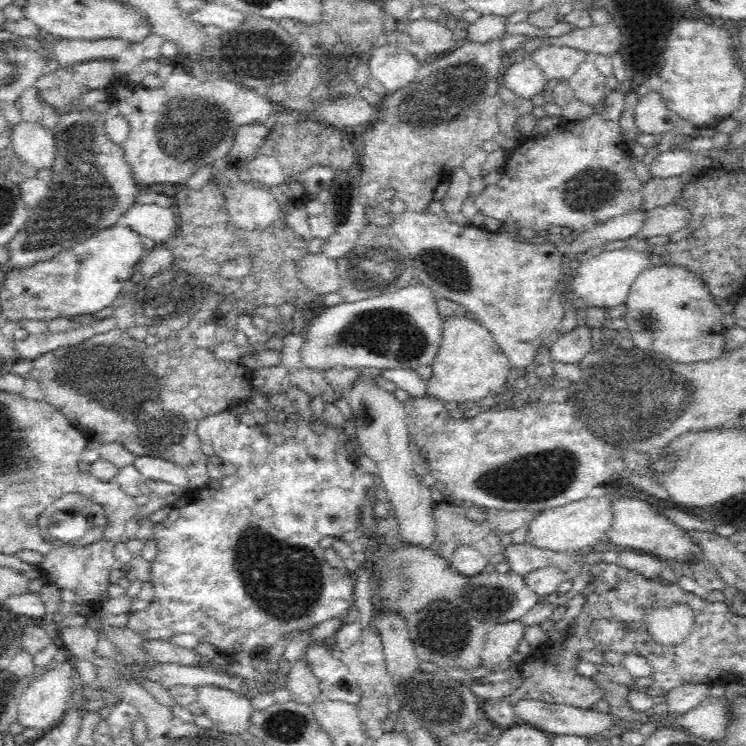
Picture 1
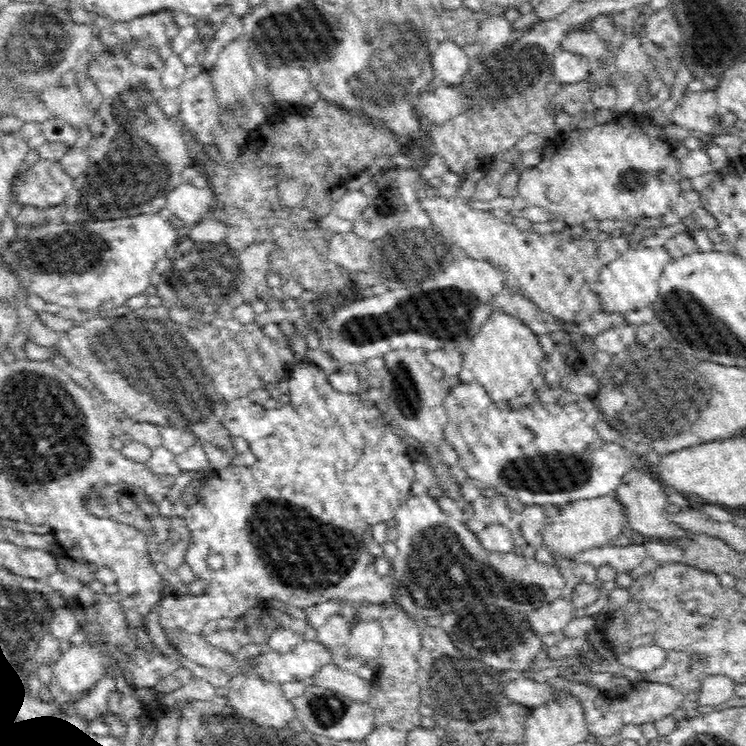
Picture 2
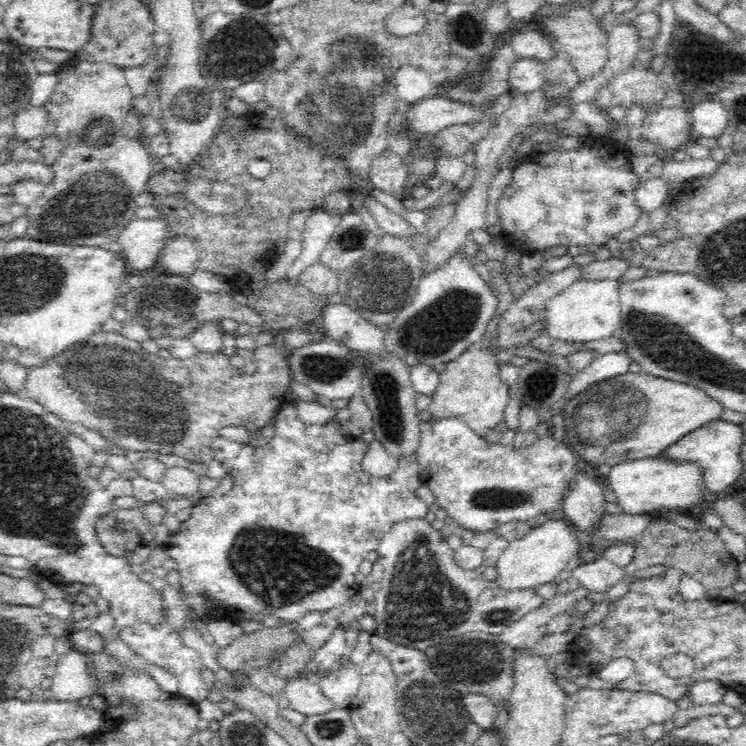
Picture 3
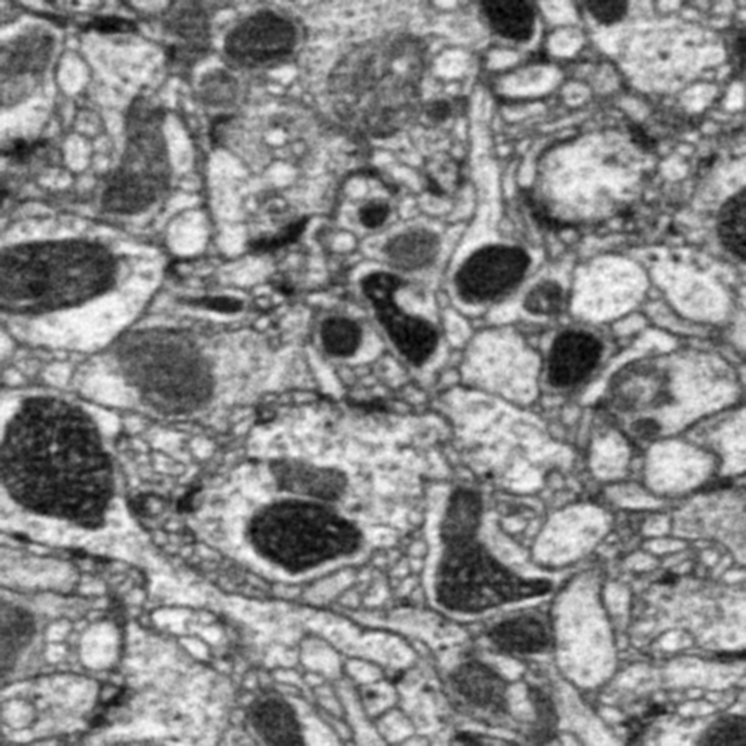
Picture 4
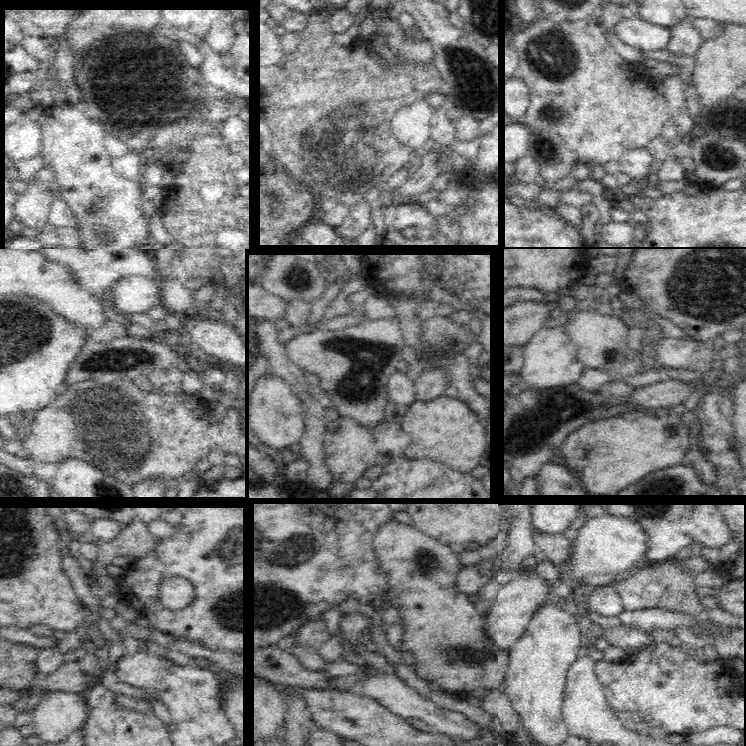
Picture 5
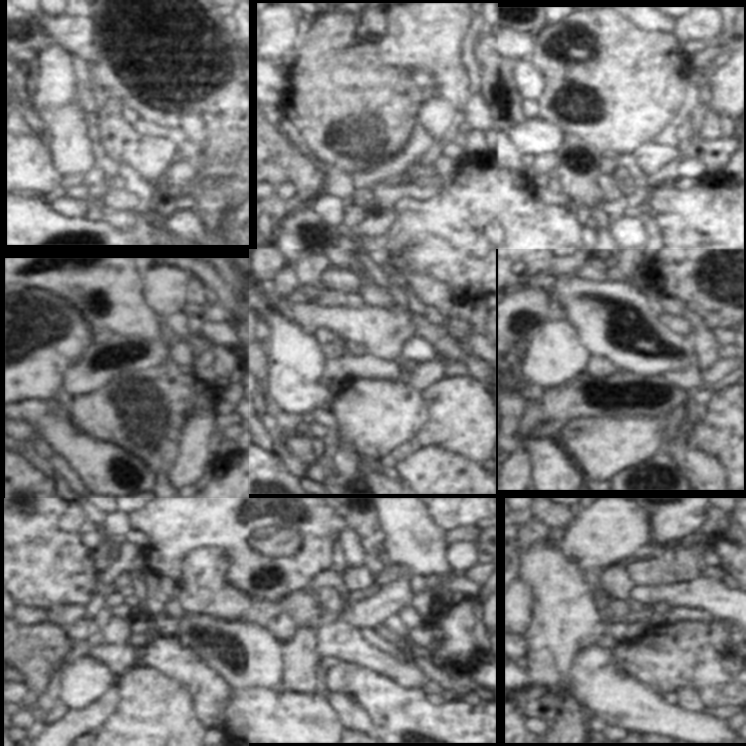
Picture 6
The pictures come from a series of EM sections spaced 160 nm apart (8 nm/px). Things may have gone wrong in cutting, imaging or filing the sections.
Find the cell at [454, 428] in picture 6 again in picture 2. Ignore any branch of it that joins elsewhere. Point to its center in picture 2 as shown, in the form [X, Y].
[505, 357]

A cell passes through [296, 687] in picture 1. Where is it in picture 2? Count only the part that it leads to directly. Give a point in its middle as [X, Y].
[335, 634]

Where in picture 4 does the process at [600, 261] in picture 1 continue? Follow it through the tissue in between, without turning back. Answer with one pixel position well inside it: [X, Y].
[613, 284]

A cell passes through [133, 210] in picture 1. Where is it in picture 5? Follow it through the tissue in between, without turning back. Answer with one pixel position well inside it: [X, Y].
[135, 294]

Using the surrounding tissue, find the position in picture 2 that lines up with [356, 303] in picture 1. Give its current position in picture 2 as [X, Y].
[393, 283]

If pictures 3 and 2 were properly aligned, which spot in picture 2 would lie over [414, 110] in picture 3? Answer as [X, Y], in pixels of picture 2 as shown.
[458, 101]

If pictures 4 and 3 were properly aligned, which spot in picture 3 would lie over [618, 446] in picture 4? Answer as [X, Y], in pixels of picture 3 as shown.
[576, 479]

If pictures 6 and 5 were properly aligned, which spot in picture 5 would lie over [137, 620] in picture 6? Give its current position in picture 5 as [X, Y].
[117, 652]

